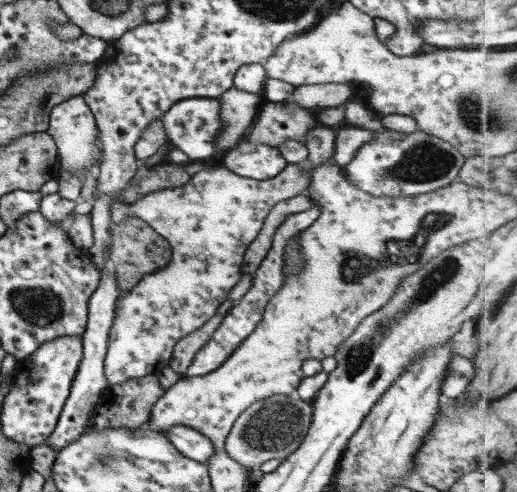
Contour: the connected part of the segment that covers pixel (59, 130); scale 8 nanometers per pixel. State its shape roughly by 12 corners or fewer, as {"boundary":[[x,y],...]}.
{"boundary":[[69,98],[50,113],[62,170],[93,200],[99,132],[85,99]]}

